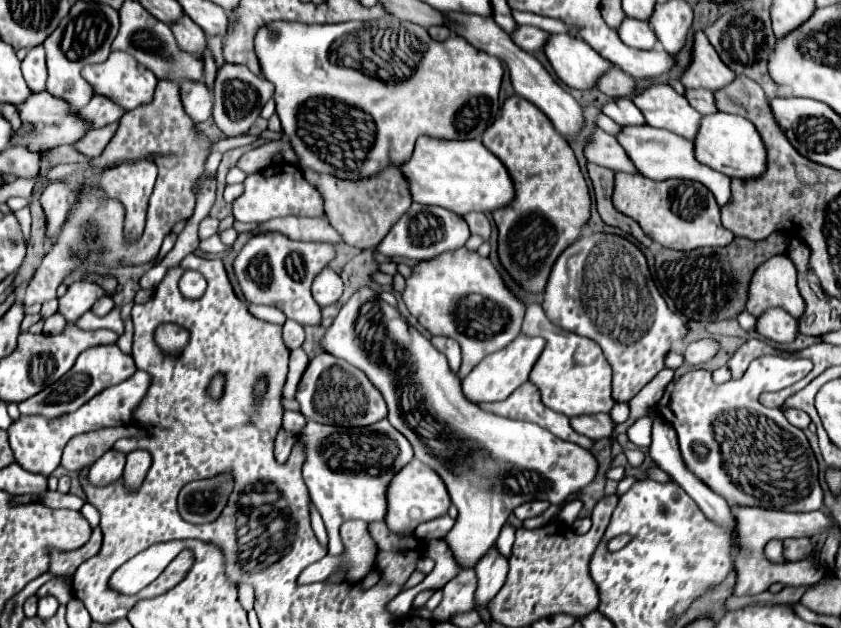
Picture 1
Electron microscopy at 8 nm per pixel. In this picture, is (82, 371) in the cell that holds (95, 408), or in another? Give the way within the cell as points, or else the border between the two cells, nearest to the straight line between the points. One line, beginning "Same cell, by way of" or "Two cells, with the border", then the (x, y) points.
Two cells, with the border (57, 419), (65, 417), (70, 413), (75, 413), (82, 405), (98, 396), (98, 393), (101, 393), (104, 389), (116, 386), (127, 379)

